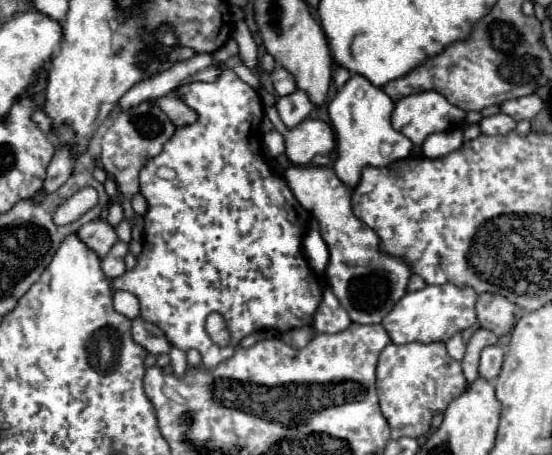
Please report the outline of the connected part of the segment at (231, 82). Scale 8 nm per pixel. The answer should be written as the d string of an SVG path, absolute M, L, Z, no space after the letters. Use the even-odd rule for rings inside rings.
M223 68L223 72L219 74L219 80L215 82L207 82L207 84L199 84L199 82L191 82L191 84L183 84L179 88L175 88L175 96L187 104L191 110L197 112L197 120L193 124L185 124L185 126L177 126L175 134L171 136L171 140L167 140L167 144L163 146L163 152L151 160L147 160L147 164L141 170L141 194L145 196L149 210L143 216L145 220L145 236L143 236L143 250L137 256L137 266L133 270L127 270L123 276L115 278L111 284L115 290L127 290L131 294L135 294L139 298L141 304L141 318L145 322L151 322L155 326L159 326L163 330L163 334L167 336L167 340L183 350L189 352L191 348L197 350L203 358L203 366L207 370L215 370L223 360L231 358L235 352L235 346L251 332L255 330L263 330L263 328L275 328L279 330L281 324L293 324L293 328L299 328L307 322L313 320L317 306L323 300L323 292L319 286L319 280L315 276L315 272L311 270L305 252L303 252L303 236L309 224L309 214L301 208L301 204L295 200L291 188L287 188L287 182L283 180L283 176L275 174L261 152L261 118L263 118L263 102L261 96L257 94L257 90L253 90L249 84L245 84L231 68ZM211 312L219 312L225 322L227 328L231 332L231 344L221 348L217 344L211 342L211 338L205 332L205 318Z

